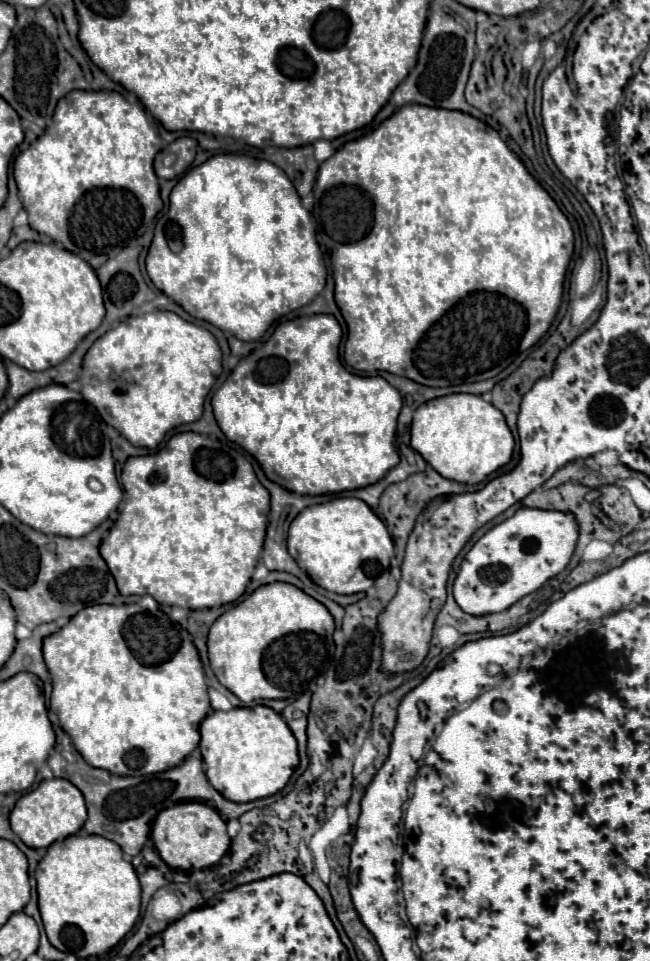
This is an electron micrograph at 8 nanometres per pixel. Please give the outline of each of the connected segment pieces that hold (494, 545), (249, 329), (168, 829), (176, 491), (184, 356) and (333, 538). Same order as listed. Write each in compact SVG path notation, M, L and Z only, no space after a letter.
M520 508L512 518L490 528L466 554L452 586L456 604L470 616L508 610L566 568L576 540L578 528L572 514Z
M218 154L218 156L212 156L210 160L206 160L204 164L200 164L200 166L196 166L196 168L192 168L190 172L186 172L180 180L178 180L178 184L174 186L174 190L172 190L172 194L170 194L170 208L168 208L168 212L160 218L160 222L156 222L156 228L154 228L154 240L152 240L152 246L150 246L150 252L148 252L148 258L146 258L146 272L148 272L148 276L150 276L150 280L154 282L154 286L158 288L158 290L162 290L166 296L170 296L170 298L174 298L190 316L194 316L194 318L198 318L198 320L206 320L206 322L210 322L210 324L214 324L216 328L220 328L220 330L224 330L224 332L230 332L232 336L238 336L238 340L244 340L244 342L250 342L250 340L258 340L258 338L262 338L264 334L266 334L266 330L272 326L272 322L276 322L278 318L282 318L282 316L286 316L288 312L292 312L292 310L296 310L296 308L300 308L300 306L306 306L306 304L310 304L312 302L312 298L314 296L318 296L320 292L322 292L322 288L324 288L324 284L326 284L326 266L324 266L323 262L323 251L318 242L317 242L317 233L322 230L317 230L315 227L315 223L313 222L312 216L310 216L310 212L302 206L302 202L300 202L300 196L296 194L296 188L292 186L292 182L286 178L286 174L284 174L284 170L280 170L276 164L272 164L272 162L266 162L266 160L256 160L256 158L250 158L250 156L238 156L238 154Z
M180 802L162 810L152 826L154 848L160 858L170 866L184 872L202 870L218 864L230 848L230 836L226 834L226 822L220 814L204 802Z
M174 434L160 452L128 458L120 480L124 500L110 536L100 546L100 554L122 596L150 594L158 604L200 610L236 602L244 594L260 560L270 494L238 450L204 434Z
M156 310L132 316L100 336L84 356L80 384L82 396L92 404L102 420L114 426L126 440L142 448L158 448L164 436L188 422L196 422L204 412L204 398L222 372L222 352L216 338L202 326L192 324L171 311Z
M334 498L304 508L288 532L288 552L314 584L336 594L366 592L374 580L390 568L394 556L392 538L384 522L358 498Z

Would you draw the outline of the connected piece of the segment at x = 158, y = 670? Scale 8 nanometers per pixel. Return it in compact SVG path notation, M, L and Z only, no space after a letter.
M98 604L98 606L88 606L80 610L70 622L58 630L56 634L48 636L44 640L44 660L52 676L52 696L50 696L50 708L56 710L60 726L64 732L72 738L72 744L80 752L80 756L94 768L108 770L118 776L148 776L148 774L158 774L166 772L168 768L174 768L182 760L190 756L192 750L198 748L200 742L200 732L198 726L204 720L204 716L210 712L210 700L208 700L208 686L204 682L204 668L200 668L200 656L196 646L192 644L192 636L180 628L176 628L170 620L158 618L152 612L140 608L138 604L124 604L124 606L110 606L110 604Z

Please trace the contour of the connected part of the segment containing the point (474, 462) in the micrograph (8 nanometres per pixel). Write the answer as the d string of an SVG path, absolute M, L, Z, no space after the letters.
M450 394L428 400L414 412L410 446L440 476L460 484L480 484L512 460L516 444L498 408L476 394Z

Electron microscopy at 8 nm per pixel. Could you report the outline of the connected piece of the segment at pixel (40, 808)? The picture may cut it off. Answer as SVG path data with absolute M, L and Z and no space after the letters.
M52 778L48 782L42 780L36 790L24 794L16 802L10 814L12 830L30 848L48 848L56 840L74 836L84 826L84 822L86 822L86 804L82 792L74 784L62 778Z

